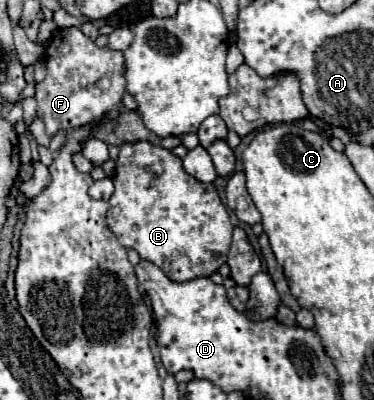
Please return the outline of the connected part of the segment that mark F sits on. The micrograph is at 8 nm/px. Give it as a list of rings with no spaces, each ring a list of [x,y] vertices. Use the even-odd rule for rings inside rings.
[[[62,28],[46,44],[46,78],[36,84],[38,116],[44,120],[46,134],[78,128],[100,116],[118,110],[124,96],[124,54],[108,46],[100,48],[80,28]]]

